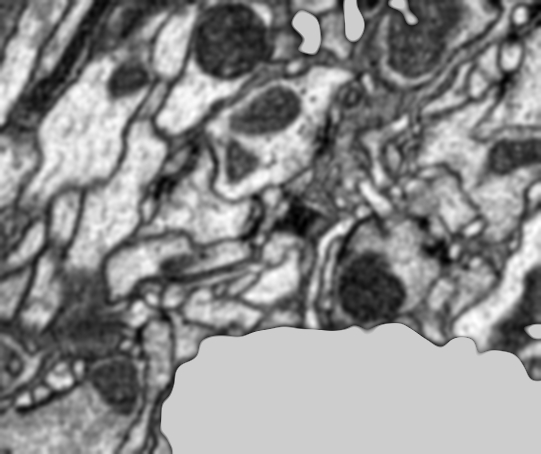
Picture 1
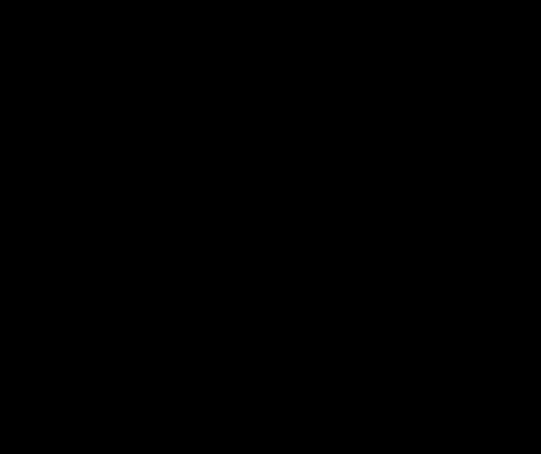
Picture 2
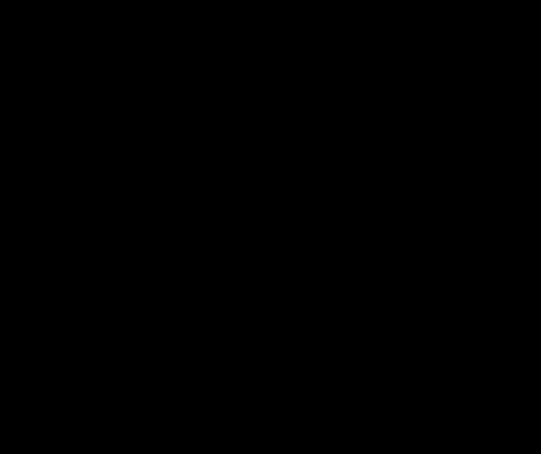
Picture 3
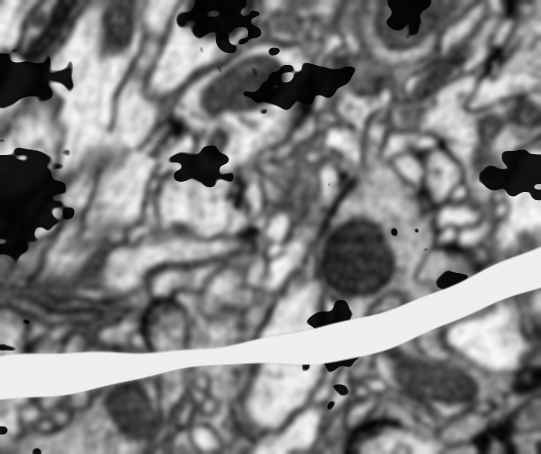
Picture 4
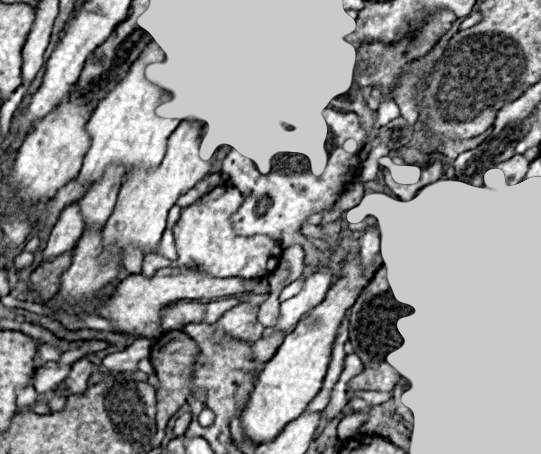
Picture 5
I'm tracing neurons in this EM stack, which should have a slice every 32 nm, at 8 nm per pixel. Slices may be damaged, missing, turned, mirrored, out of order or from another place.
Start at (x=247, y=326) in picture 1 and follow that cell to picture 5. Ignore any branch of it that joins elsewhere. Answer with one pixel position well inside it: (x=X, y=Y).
(x=242, y=323)

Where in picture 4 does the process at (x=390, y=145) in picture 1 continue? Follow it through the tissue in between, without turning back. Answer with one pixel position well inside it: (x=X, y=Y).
(x=380, y=230)

